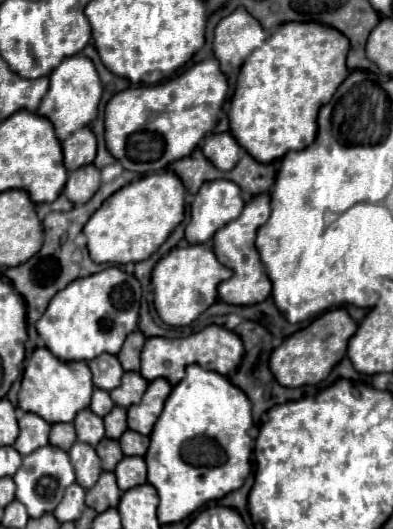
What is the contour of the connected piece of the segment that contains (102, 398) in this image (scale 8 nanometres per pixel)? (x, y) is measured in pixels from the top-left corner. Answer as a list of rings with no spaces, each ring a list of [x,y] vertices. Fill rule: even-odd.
[[[95,389],[93,399],[91,399],[91,411],[97,413],[99,417],[105,417],[113,409],[113,401],[105,389]]]

